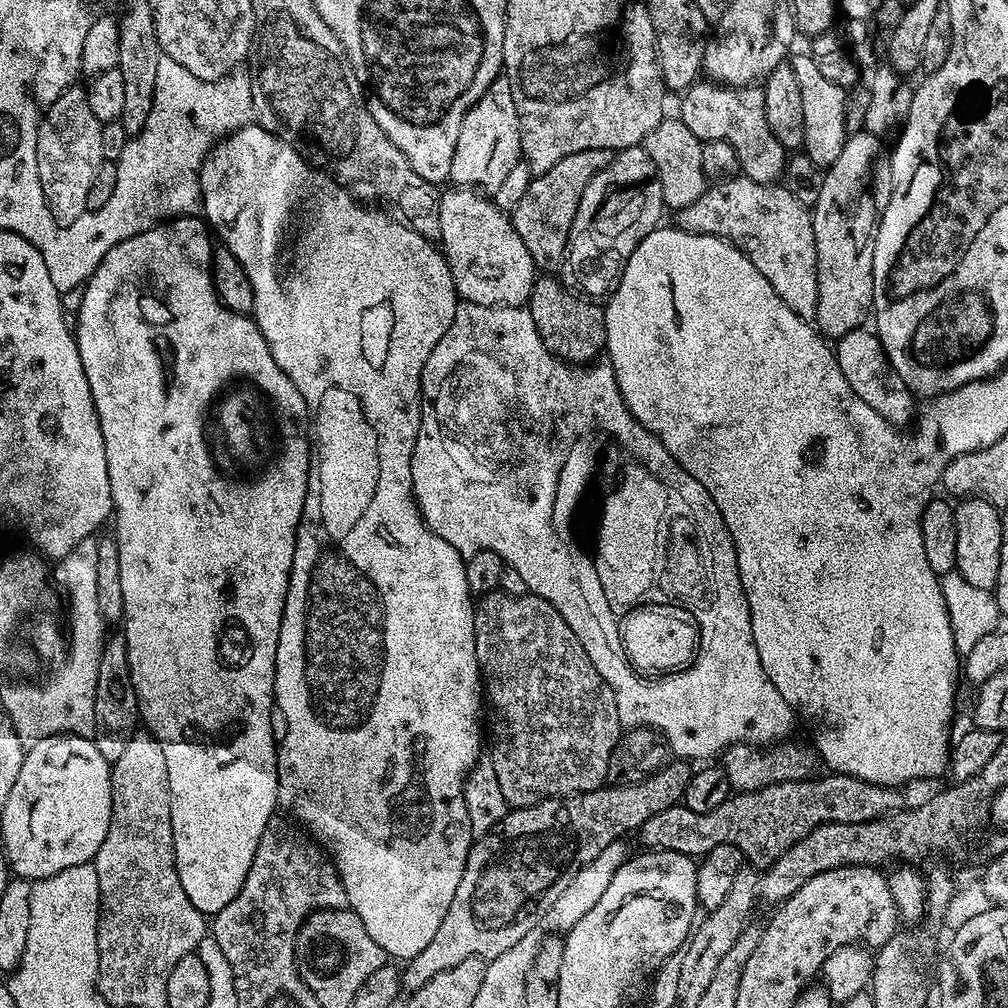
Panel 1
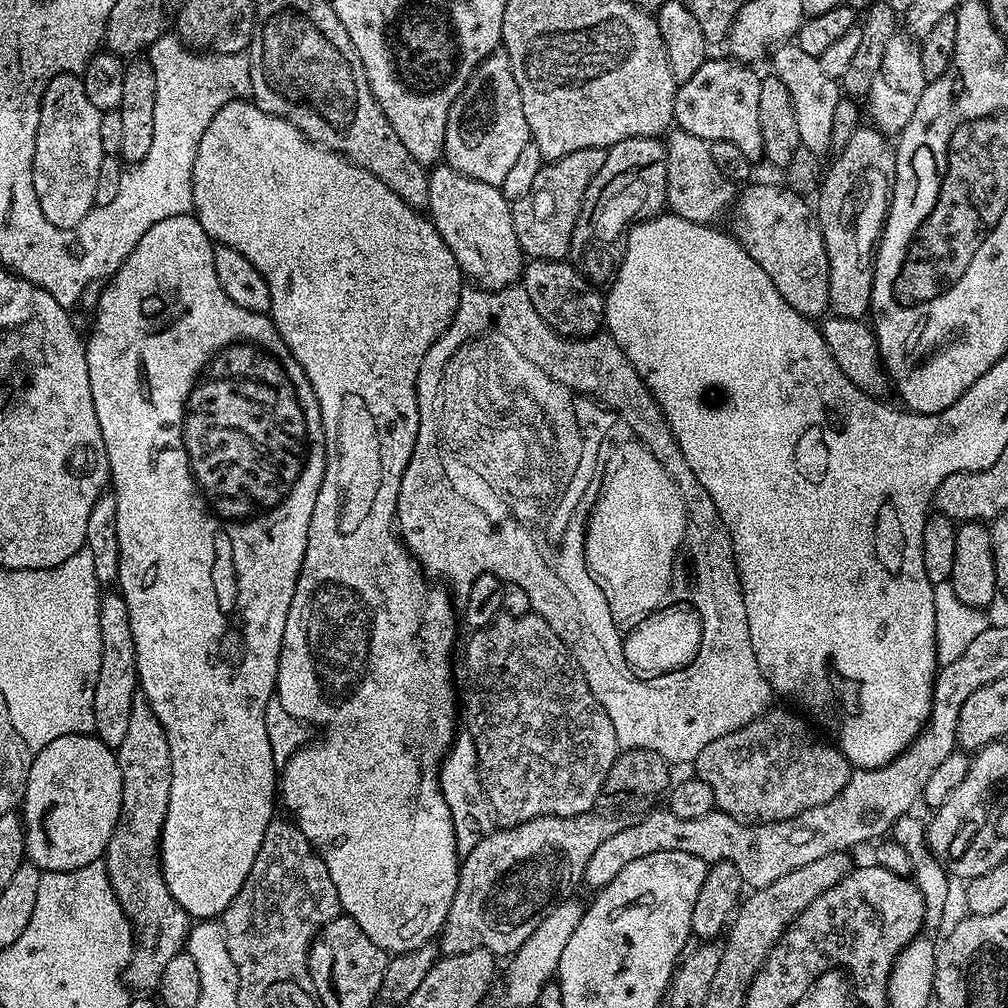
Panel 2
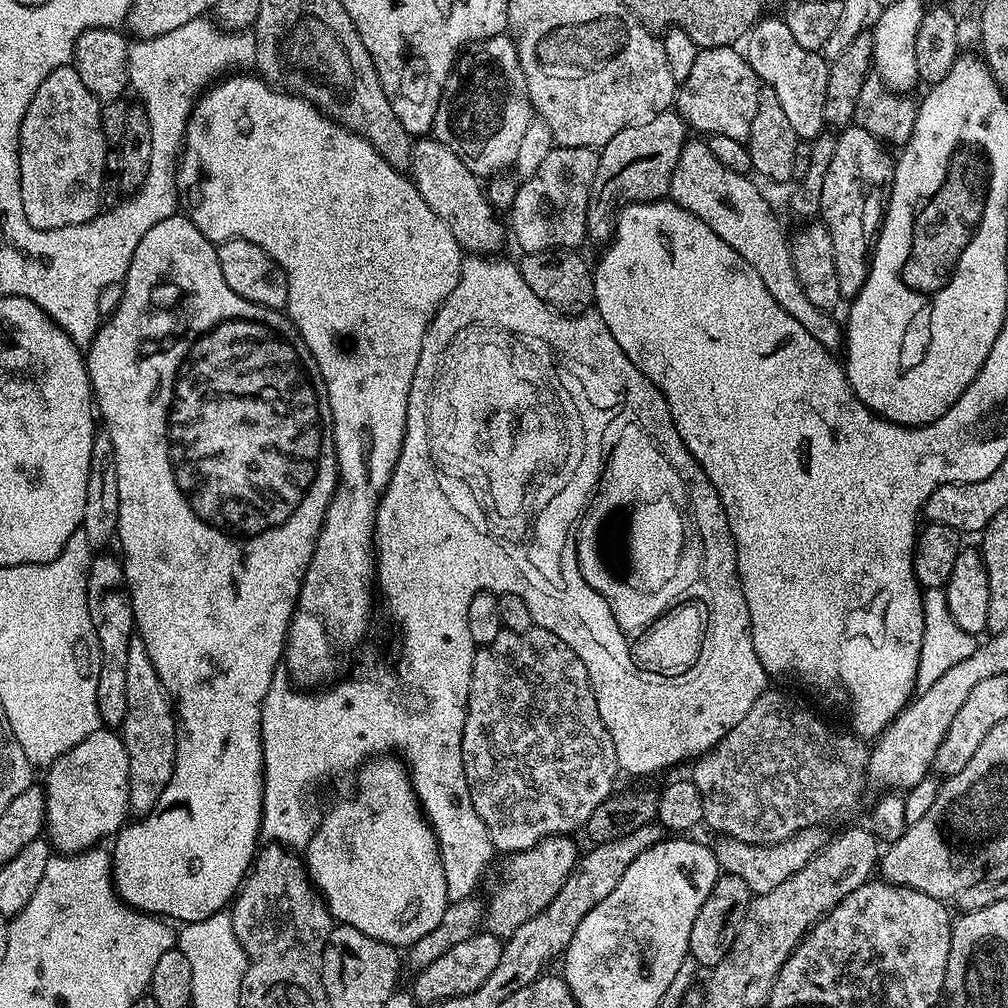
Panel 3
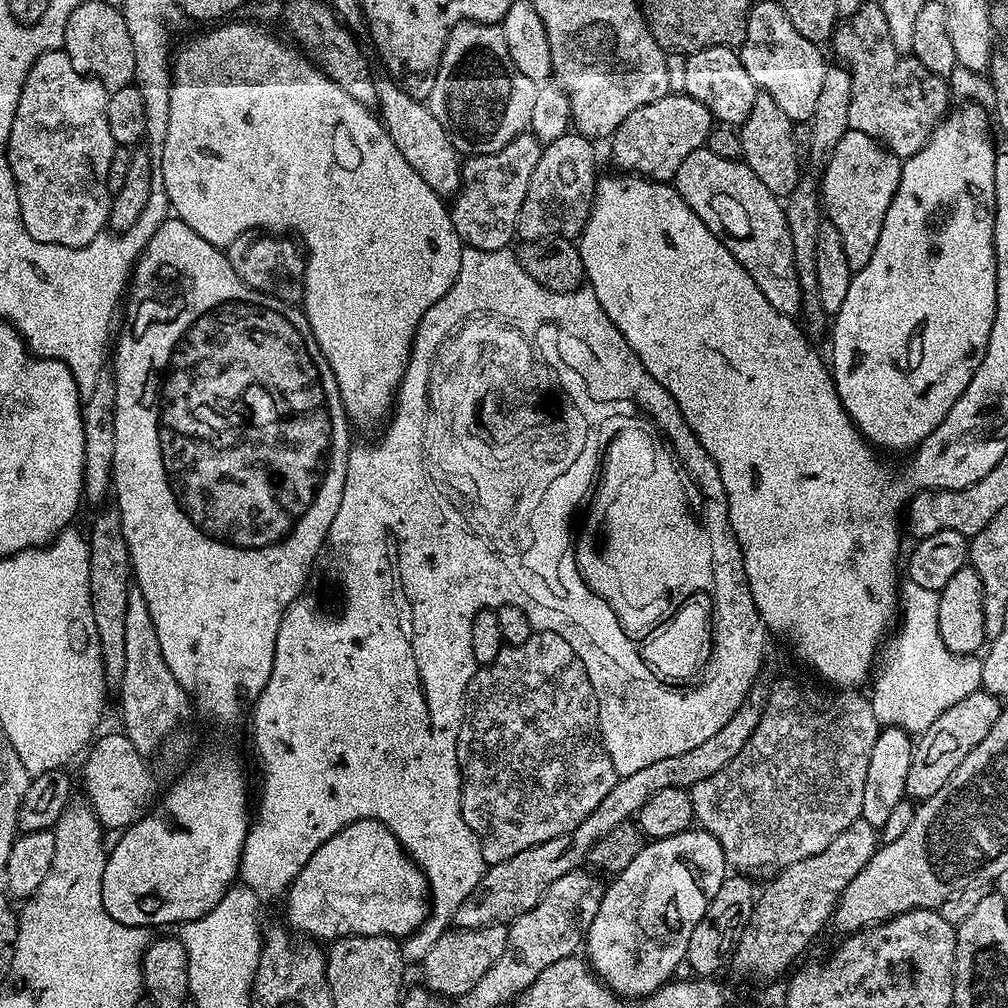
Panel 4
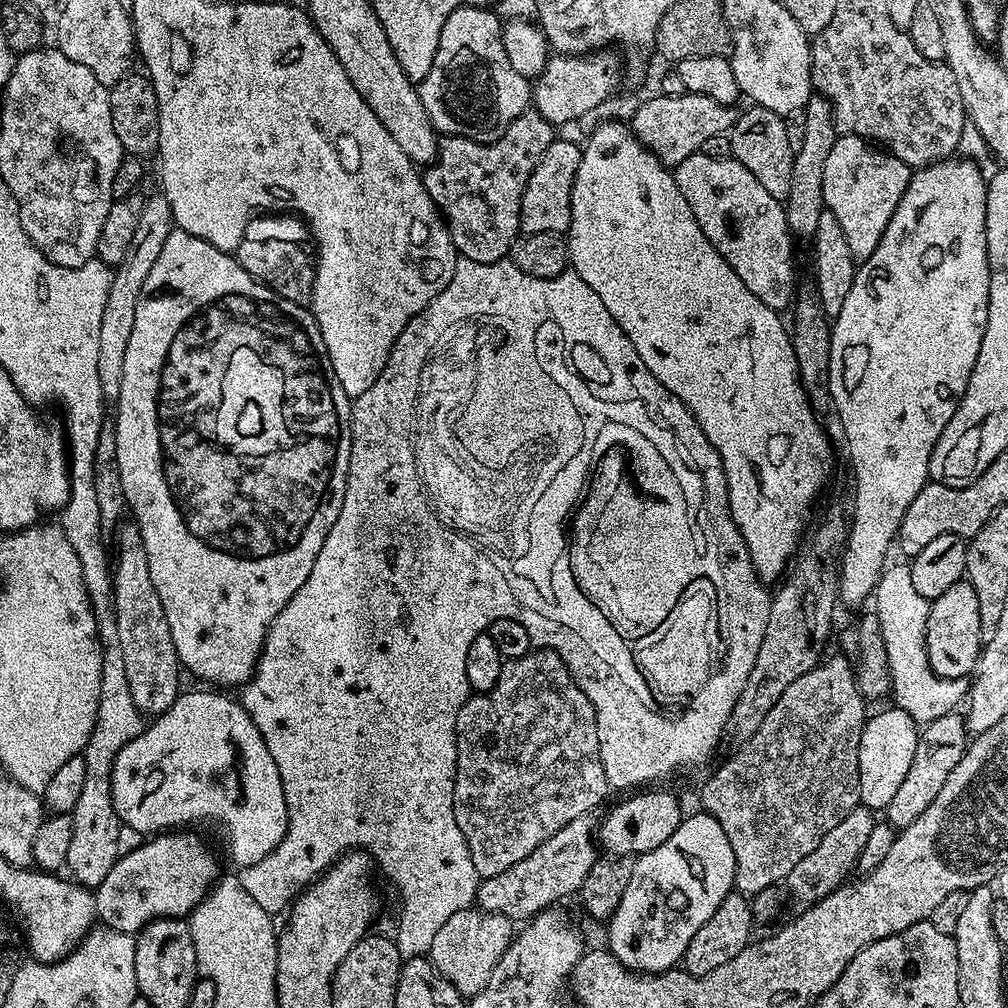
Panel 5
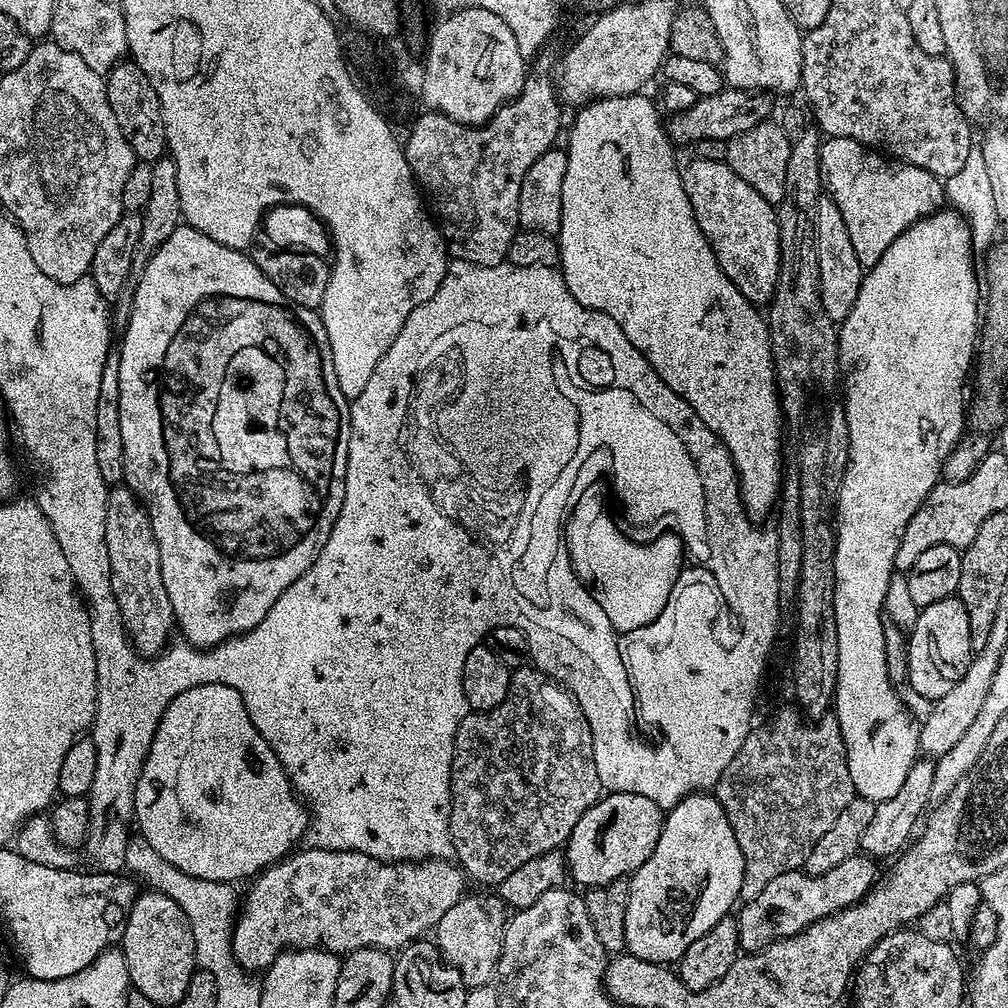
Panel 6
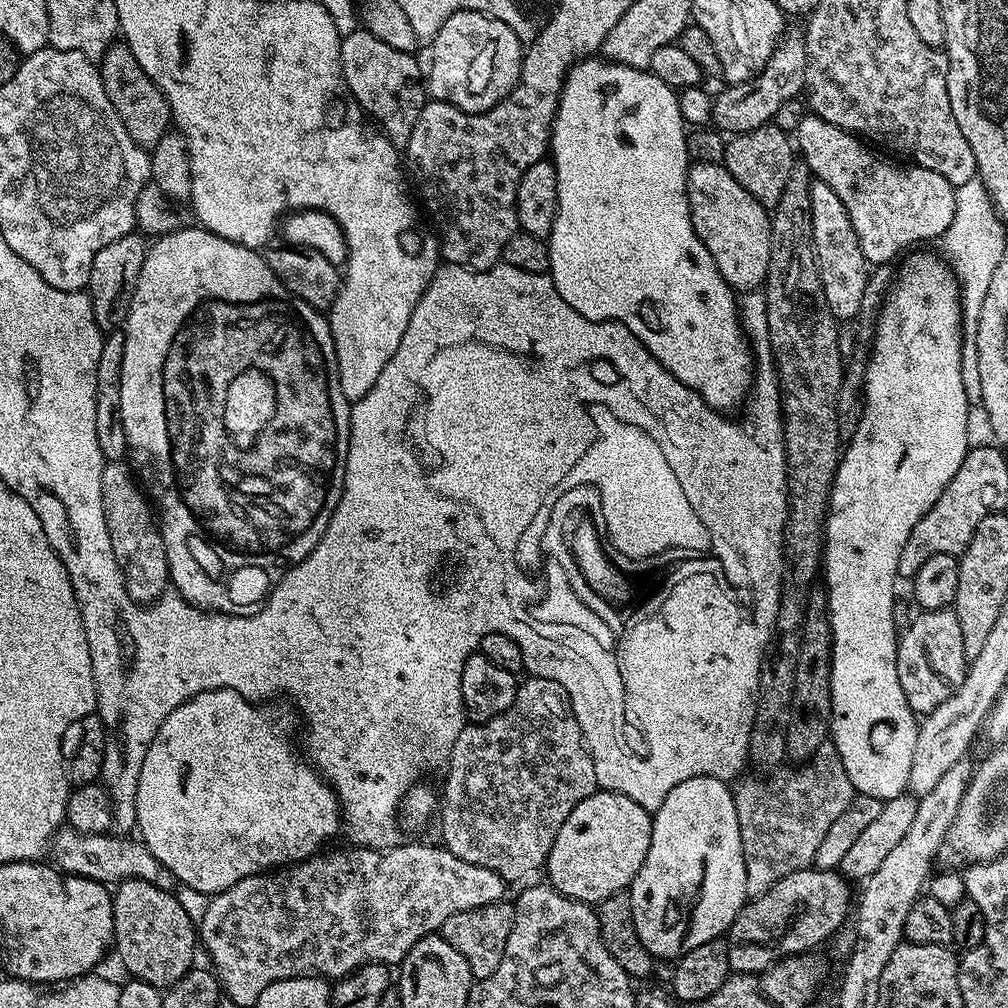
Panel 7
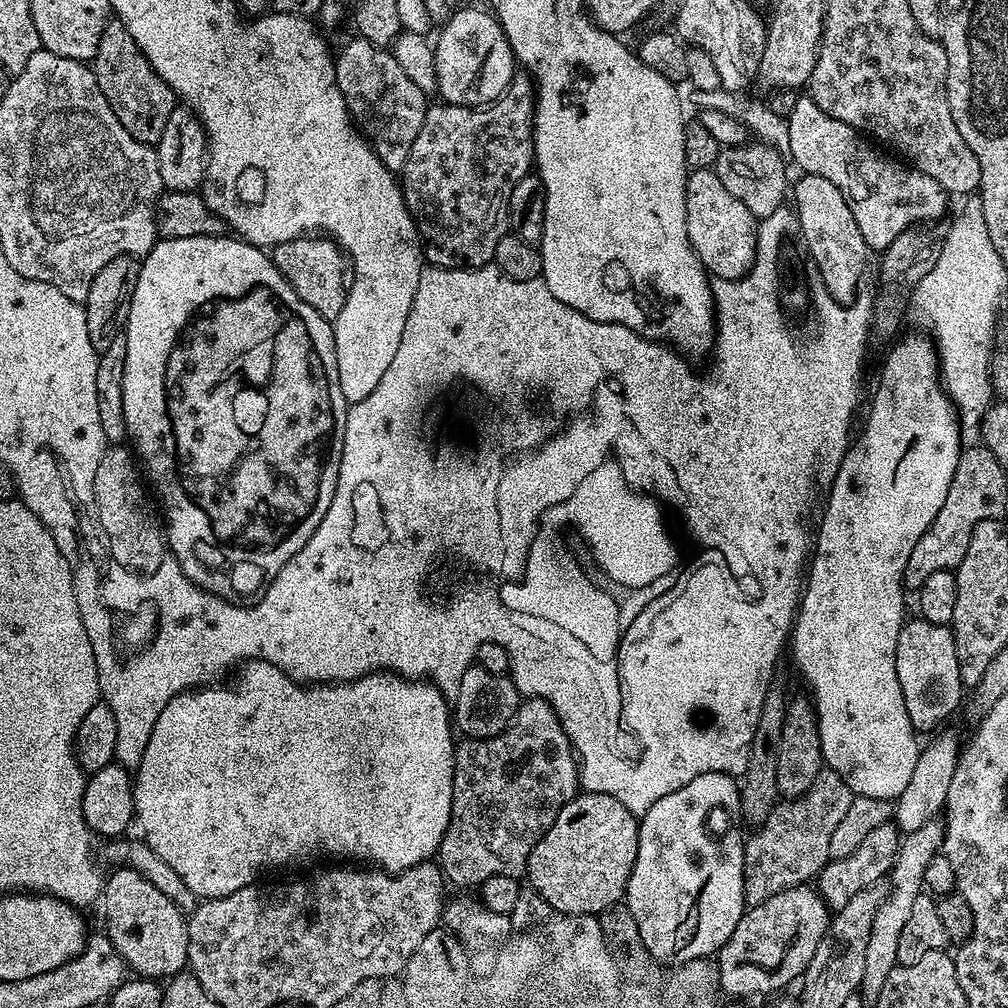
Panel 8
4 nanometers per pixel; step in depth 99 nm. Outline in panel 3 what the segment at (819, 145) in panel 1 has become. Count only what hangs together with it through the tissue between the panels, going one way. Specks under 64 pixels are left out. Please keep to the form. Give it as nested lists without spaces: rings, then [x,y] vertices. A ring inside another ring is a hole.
[[[784,18],[757,20],[746,37],[747,44],[746,55],[754,74],[778,94],[778,102],[782,102],[782,111],[790,126],[794,126],[794,134],[801,140],[815,140],[826,128],[822,106],[826,106],[829,61],[820,52],[802,50]]]

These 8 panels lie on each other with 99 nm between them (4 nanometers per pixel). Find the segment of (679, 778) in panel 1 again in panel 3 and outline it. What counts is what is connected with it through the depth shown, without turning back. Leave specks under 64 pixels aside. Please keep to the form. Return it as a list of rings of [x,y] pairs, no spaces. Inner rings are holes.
[[[571,835],[548,836],[537,844],[521,847],[513,856],[504,860],[504,869],[500,872],[500,881],[492,892],[488,904],[486,900],[487,931],[493,936],[507,938],[530,918],[534,918],[562,890],[566,878],[576,871],[578,851]]]

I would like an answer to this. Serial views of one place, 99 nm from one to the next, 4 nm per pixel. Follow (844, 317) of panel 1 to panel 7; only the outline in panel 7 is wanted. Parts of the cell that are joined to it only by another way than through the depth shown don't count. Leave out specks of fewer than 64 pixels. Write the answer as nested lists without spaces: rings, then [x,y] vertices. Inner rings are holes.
[[[815,114],[805,115],[804,121],[794,133],[794,144],[802,155],[803,163],[808,165],[809,172],[816,180],[826,182],[838,198],[842,198],[842,206],[846,206],[846,214],[850,214],[850,222],[854,226],[854,234],[858,234],[858,246],[862,246],[862,254],[869,265],[891,265],[899,252],[907,253],[913,246],[920,246],[923,240],[943,237],[945,230],[954,222],[956,209],[956,188],[942,174],[934,174],[934,170],[926,170],[911,163],[891,164],[871,152],[873,149],[861,137],[842,130]]]

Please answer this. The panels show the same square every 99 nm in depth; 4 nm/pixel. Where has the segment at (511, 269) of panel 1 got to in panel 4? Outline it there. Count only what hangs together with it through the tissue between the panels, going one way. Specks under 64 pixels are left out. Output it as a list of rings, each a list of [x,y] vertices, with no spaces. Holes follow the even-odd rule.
[[[384,78],[376,86],[376,104],[378,115],[394,146],[398,146],[402,158],[406,158],[406,162],[410,162],[410,166],[418,170],[422,182],[426,182],[426,186],[430,186],[430,190],[434,190],[442,198],[455,197],[461,189],[462,156],[450,142],[450,138],[446,138],[446,130],[438,126],[438,118],[434,118],[427,103],[406,94],[395,80]]]

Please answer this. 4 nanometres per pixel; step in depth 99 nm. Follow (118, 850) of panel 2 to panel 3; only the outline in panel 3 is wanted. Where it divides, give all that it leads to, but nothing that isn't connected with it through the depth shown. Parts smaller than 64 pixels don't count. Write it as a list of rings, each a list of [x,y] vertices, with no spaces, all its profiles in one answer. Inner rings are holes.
[[[139,634],[133,635],[130,650],[126,654],[126,718],[122,725],[122,739],[126,746],[126,758],[130,762],[128,785],[130,798],[128,807],[137,817],[147,816],[158,802],[162,790],[170,782],[174,774],[176,761],[176,714],[171,696],[162,686],[158,678],[158,670],[154,670],[154,662],[150,662],[150,654],[146,654],[146,646]]]

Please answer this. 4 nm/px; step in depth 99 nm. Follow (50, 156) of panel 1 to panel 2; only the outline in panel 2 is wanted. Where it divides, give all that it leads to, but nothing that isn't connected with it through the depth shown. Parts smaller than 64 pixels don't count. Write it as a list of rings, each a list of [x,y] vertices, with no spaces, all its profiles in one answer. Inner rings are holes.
[[[63,72],[62,74],[55,76],[46,86],[44,97],[40,103],[38,134],[34,138],[34,166],[32,167],[32,181],[34,182],[34,194],[42,206],[42,214],[46,214],[46,222],[54,222],[54,226],[58,226],[59,228],[73,228],[74,226],[78,226],[78,222],[82,222],[82,218],[86,218],[86,214],[90,214],[92,209],[96,207],[98,170],[101,169],[102,158],[105,156],[104,151],[102,150],[102,137],[98,130],[100,114],[100,111],[90,103],[90,98],[86,98],[86,86],[79,75],[71,72]]]

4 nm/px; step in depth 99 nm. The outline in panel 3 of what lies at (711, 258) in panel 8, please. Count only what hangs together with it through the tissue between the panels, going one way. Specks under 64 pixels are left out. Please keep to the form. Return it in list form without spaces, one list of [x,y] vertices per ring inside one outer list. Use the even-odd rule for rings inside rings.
[[[692,138],[687,141],[678,154],[678,166],[674,166],[674,174],[670,182],[670,198],[678,206],[690,210],[726,246],[730,246],[754,270],[758,270],[758,278],[762,278],[766,290],[770,290],[770,298],[790,314],[806,330],[810,330],[810,338],[814,338],[828,352],[833,354],[841,351],[844,343],[844,328],[825,309],[814,306],[810,298],[806,298],[802,282],[796,273],[796,267],[792,264],[792,247],[788,234],[784,234],[784,228],[780,225],[778,217],[772,213],[766,197],[760,193],[760,188],[755,184],[755,179],[734,174],[734,170],[726,170],[714,154],[710,154],[707,143],[700,138]]]

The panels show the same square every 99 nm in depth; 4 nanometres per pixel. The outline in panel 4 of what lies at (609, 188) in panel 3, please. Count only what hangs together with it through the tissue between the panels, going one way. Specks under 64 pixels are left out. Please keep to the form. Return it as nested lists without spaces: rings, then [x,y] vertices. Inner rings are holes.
[[[669,94],[658,98],[658,102],[650,102],[646,106],[638,106],[622,126],[612,133],[612,160],[619,171],[624,174],[647,176],[650,180],[672,182],[676,179],[678,166],[694,150],[705,147],[708,135],[712,133],[714,121],[710,110],[702,106],[687,94]]]

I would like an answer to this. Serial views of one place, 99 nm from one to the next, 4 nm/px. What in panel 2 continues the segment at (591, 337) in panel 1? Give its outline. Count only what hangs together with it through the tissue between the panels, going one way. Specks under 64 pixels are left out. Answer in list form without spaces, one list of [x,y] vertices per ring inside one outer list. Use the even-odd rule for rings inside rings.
[[[567,259],[562,260],[533,260],[525,263],[522,273],[522,287],[534,302],[534,310],[542,314],[542,322],[546,322],[558,335],[569,338],[583,338],[597,335],[605,327],[604,323],[604,301],[606,299],[603,291],[599,292],[597,285],[581,274],[578,269]]]

